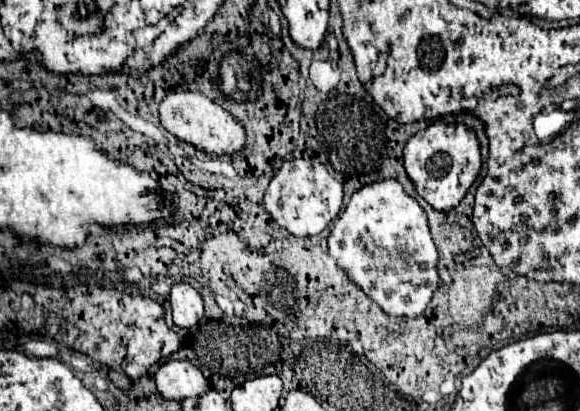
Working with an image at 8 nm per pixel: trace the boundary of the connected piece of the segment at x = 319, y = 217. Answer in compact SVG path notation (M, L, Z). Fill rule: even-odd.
M317 159L285 161L271 179L265 193L265 209L271 217L297 237L319 235L337 215L343 205L343 185Z

